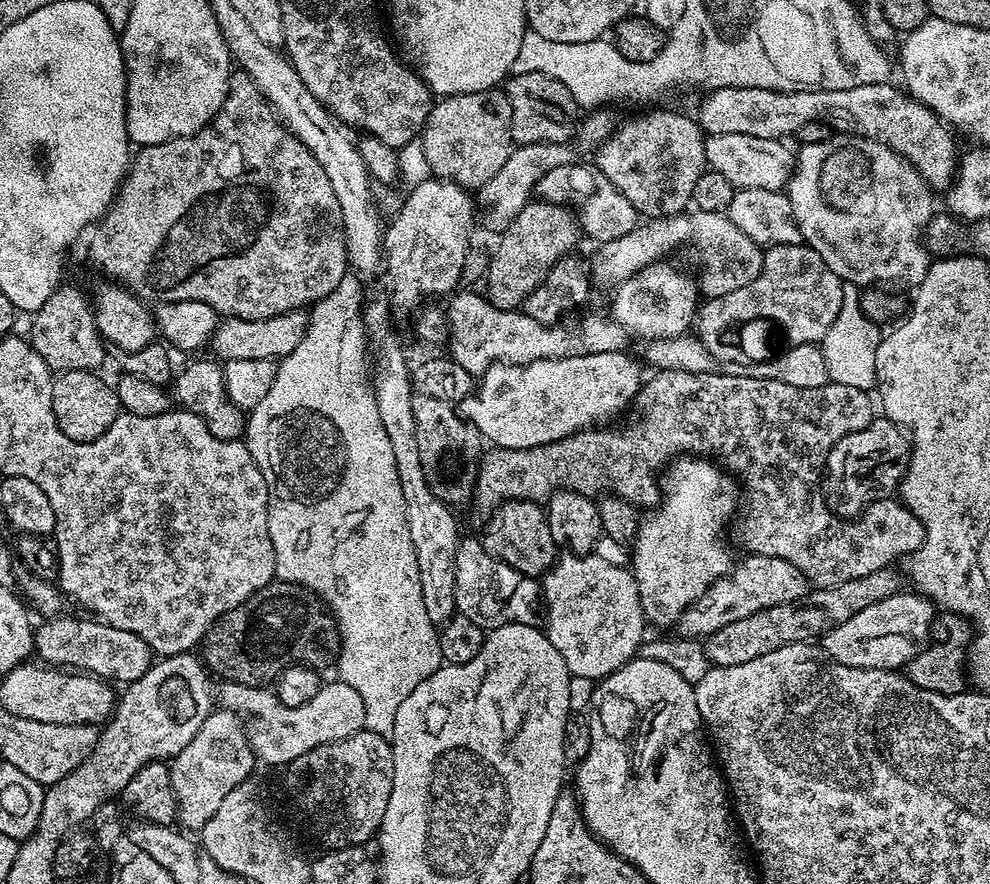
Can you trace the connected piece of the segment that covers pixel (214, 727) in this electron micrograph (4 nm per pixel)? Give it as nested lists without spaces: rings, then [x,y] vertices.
[[[214,710],[210,713],[206,722],[202,722],[198,734],[194,734],[190,746],[186,746],[186,750],[179,752],[170,761],[179,823],[184,823],[185,829],[203,830],[206,822],[214,818],[218,806],[222,806],[226,794],[245,783],[251,777],[248,775],[252,767],[257,767],[257,764],[256,755],[252,753],[248,741],[245,721],[227,710]]]

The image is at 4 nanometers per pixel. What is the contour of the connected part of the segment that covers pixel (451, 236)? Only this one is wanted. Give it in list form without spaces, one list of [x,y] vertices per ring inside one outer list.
[[[429,176],[409,189],[410,194],[383,233],[384,255],[382,273],[384,284],[392,291],[390,308],[397,317],[411,317],[431,296],[444,296],[455,293],[461,287],[460,278],[468,258],[470,234],[476,216],[476,202],[473,195],[452,180]]]

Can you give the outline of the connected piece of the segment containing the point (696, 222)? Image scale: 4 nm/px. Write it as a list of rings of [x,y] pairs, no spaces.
[[[695,209],[677,216],[655,217],[639,223],[631,232],[617,240],[601,243],[596,257],[590,260],[590,272],[604,284],[619,286],[648,265],[663,261],[668,253],[692,240],[703,273],[698,276],[698,288],[703,297],[712,299],[730,294],[741,286],[749,285],[764,269],[761,245],[739,230],[727,213],[710,213]]]

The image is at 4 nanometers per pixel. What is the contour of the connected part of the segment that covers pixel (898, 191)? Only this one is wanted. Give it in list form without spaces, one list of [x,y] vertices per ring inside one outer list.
[[[830,134],[826,142],[800,144],[795,153],[795,168],[788,180],[786,195],[801,241],[817,252],[822,262],[826,262],[826,266],[830,266],[830,270],[834,270],[845,285],[915,286],[926,278],[930,253],[922,233],[934,215],[934,192],[915,166],[890,146],[868,137],[841,134]]]

